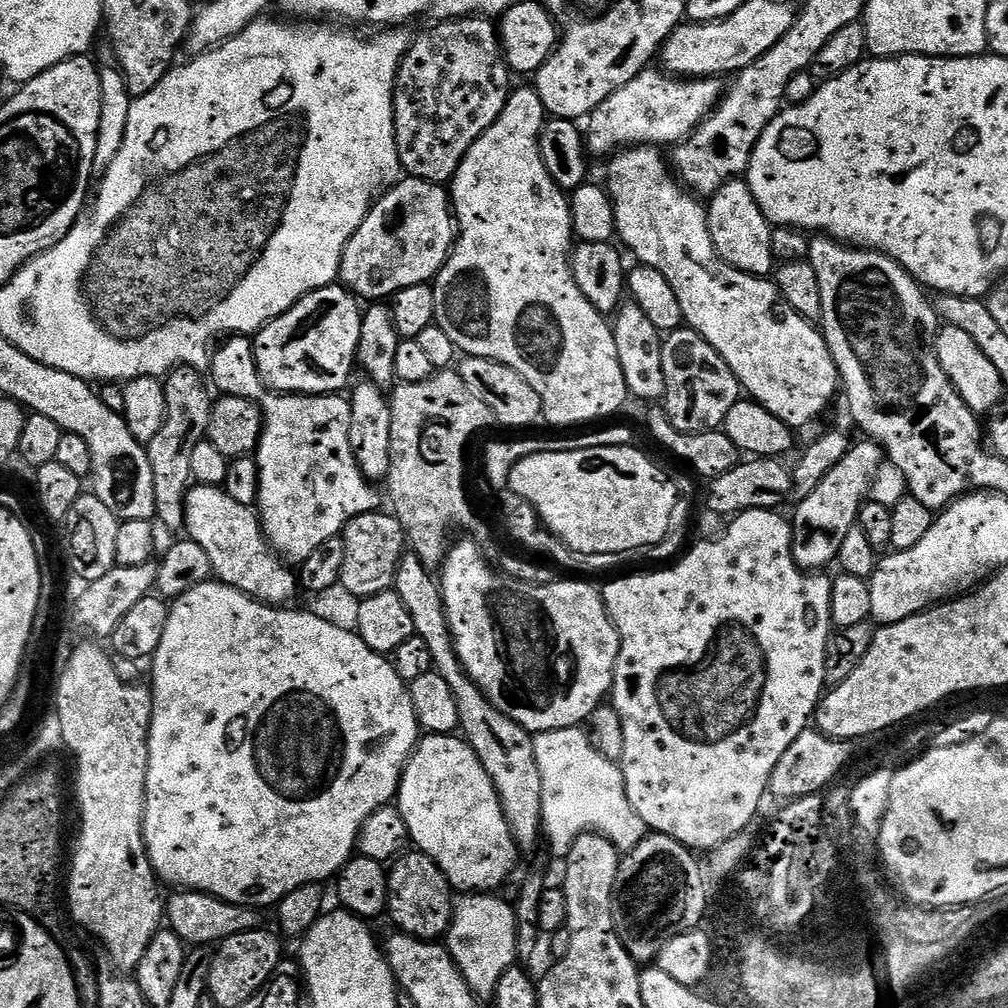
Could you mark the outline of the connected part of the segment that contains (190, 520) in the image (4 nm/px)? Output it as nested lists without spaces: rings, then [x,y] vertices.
[[[196,484],[189,487],[188,493],[184,495],[183,531],[187,539],[198,542],[198,546],[202,546],[206,558],[210,560],[212,576],[220,583],[234,586],[245,592],[247,596],[273,606],[287,605],[291,601],[288,599],[298,592],[297,573],[282,563],[280,557],[273,552],[268,541],[264,539],[264,529],[260,526],[257,513],[247,504],[234,502],[234,498],[230,498],[230,494],[225,492],[223,487],[214,484]]]

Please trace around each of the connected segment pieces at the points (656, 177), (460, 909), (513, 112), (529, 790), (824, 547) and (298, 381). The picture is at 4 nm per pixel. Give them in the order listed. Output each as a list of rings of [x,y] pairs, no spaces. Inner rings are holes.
[[[656,146],[625,148],[615,153],[615,155],[607,161],[607,164],[609,164],[606,187],[608,189],[608,197],[612,199],[612,205],[614,205],[616,236],[618,237],[619,243],[623,245],[625,249],[628,247],[629,250],[640,259],[637,261],[639,261],[643,267],[658,270],[667,278],[670,282],[670,286],[674,286],[674,294],[678,297],[678,306],[682,306],[684,324],[694,329],[702,338],[706,338],[706,342],[710,342],[710,346],[714,346],[714,350],[718,350],[718,354],[722,354],[726,366],[730,366],[730,370],[738,378],[741,389],[743,389],[751,399],[755,400],[757,404],[761,404],[766,410],[770,410],[770,414],[774,414],[774,418],[786,422],[789,428],[799,430],[799,428],[806,427],[811,420],[818,419],[819,416],[827,410],[828,403],[830,403],[835,396],[838,396],[838,389],[841,387],[840,371],[836,368],[834,358],[830,354],[830,346],[824,341],[823,331],[821,331],[813,321],[802,318],[802,314],[798,314],[798,310],[794,310],[787,304],[771,279],[763,276],[751,276],[742,270],[732,268],[720,259],[720,256],[714,250],[714,242],[710,238],[707,207],[705,207],[693,193],[689,192],[683,184],[678,182],[677,177],[670,171],[670,164],[666,159],[665,153],[663,156],[660,152],[663,151]]]
[[[464,894],[455,901],[452,913],[452,926],[448,929],[447,939],[452,940],[473,940],[476,943],[476,968],[480,971],[480,988],[478,984],[478,995],[481,1000],[491,1001],[494,990],[498,986],[498,978],[506,974],[518,960],[516,951],[516,913],[513,905],[504,900],[499,900],[496,894]]]
[[[517,87],[509,95],[506,106],[502,114],[498,114],[494,126],[490,126],[490,130],[486,130],[482,138],[478,138],[478,142],[470,146],[470,150],[466,150],[450,182],[450,199],[458,231],[456,242],[452,246],[452,253],[448,255],[448,261],[442,266],[442,270],[436,275],[432,284],[434,314],[436,315],[434,323],[442,330],[446,330],[450,342],[454,342],[456,349],[464,356],[477,356],[494,362],[502,362],[518,370],[518,374],[522,374],[522,378],[526,378],[526,382],[530,382],[530,386],[538,394],[543,419],[545,421],[548,419],[550,423],[557,424],[560,428],[568,428],[571,424],[588,424],[591,420],[612,416],[624,403],[629,403],[630,397],[626,380],[622,378],[622,366],[618,362],[618,346],[614,342],[612,324],[604,321],[607,320],[605,313],[596,309],[586,298],[586,294],[578,290],[578,282],[572,273],[572,253],[574,251],[572,205],[565,189],[559,188],[554,178],[550,178],[550,170],[546,170],[546,162],[542,162],[540,135],[546,123],[542,98],[538,98],[535,87],[519,88]]]
[[[406,554],[400,560],[400,569],[396,571],[394,590],[406,602],[406,610],[410,610],[410,618],[414,618],[416,635],[430,646],[432,663],[435,671],[450,682],[450,690],[454,690],[454,698],[458,702],[459,731],[463,739],[478,754],[480,766],[494,782],[496,799],[500,801],[504,811],[504,822],[510,826],[512,843],[521,853],[532,852],[536,843],[542,840],[542,778],[538,770],[536,757],[536,741],[533,733],[527,732],[522,725],[514,722],[498,706],[494,706],[486,698],[486,694],[468,677],[456,648],[452,644],[452,635],[448,629],[448,619],[444,609],[444,599],[440,596],[440,585],[437,577],[432,576],[429,569],[414,554]]]
[[[861,439],[861,444],[853,443],[848,453],[818,482],[818,487],[804,500],[795,505],[796,513],[790,516],[792,526],[792,556],[796,559],[796,566],[801,570],[824,570],[828,563],[835,561],[842,550],[842,541],[851,528],[857,527],[860,508],[869,499],[872,491],[872,480],[878,474],[880,465],[885,463],[883,448],[875,440]]]
[[[337,282],[307,292],[286,314],[268,321],[254,336],[256,372],[265,388],[277,394],[343,393],[356,364],[361,315],[357,297]]]

